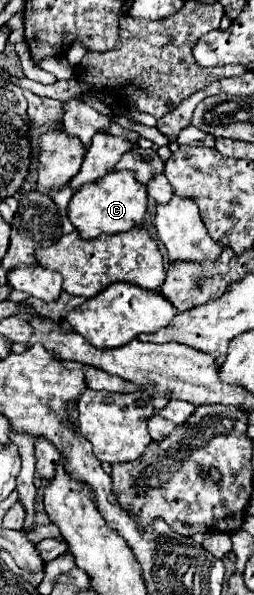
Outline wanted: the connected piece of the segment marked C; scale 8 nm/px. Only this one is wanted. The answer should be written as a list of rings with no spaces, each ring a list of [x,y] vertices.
[[[111,171],[95,183],[79,187],[69,205],[67,217],[81,239],[95,239],[101,233],[121,233],[141,225],[147,211],[147,191],[131,171]]]

